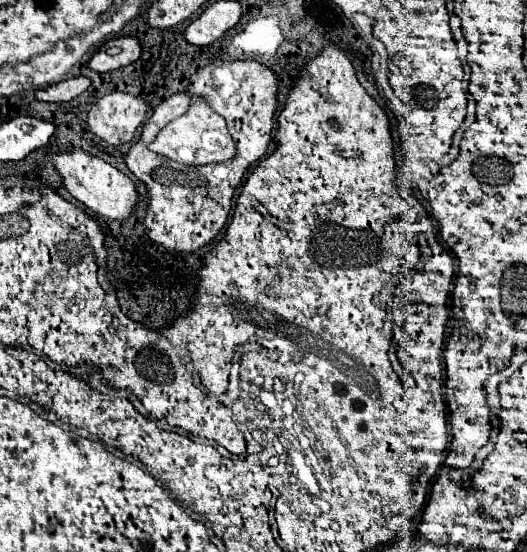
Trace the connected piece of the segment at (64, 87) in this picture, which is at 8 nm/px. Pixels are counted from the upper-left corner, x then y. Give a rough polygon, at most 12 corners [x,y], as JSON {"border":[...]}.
{"border":[[73,77],[39,89],[37,99],[71,101],[87,91],[87,77]]}

